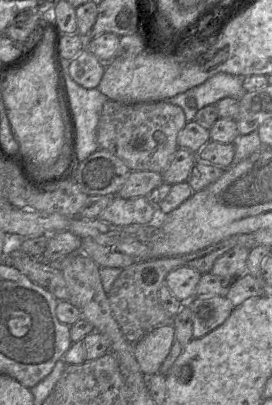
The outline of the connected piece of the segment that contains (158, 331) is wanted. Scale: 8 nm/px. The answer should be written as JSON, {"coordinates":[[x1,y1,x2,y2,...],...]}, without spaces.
{"coordinates":[[166,325,152,330,134,344,135,358,145,376,159,373,174,341,174,327]]}

